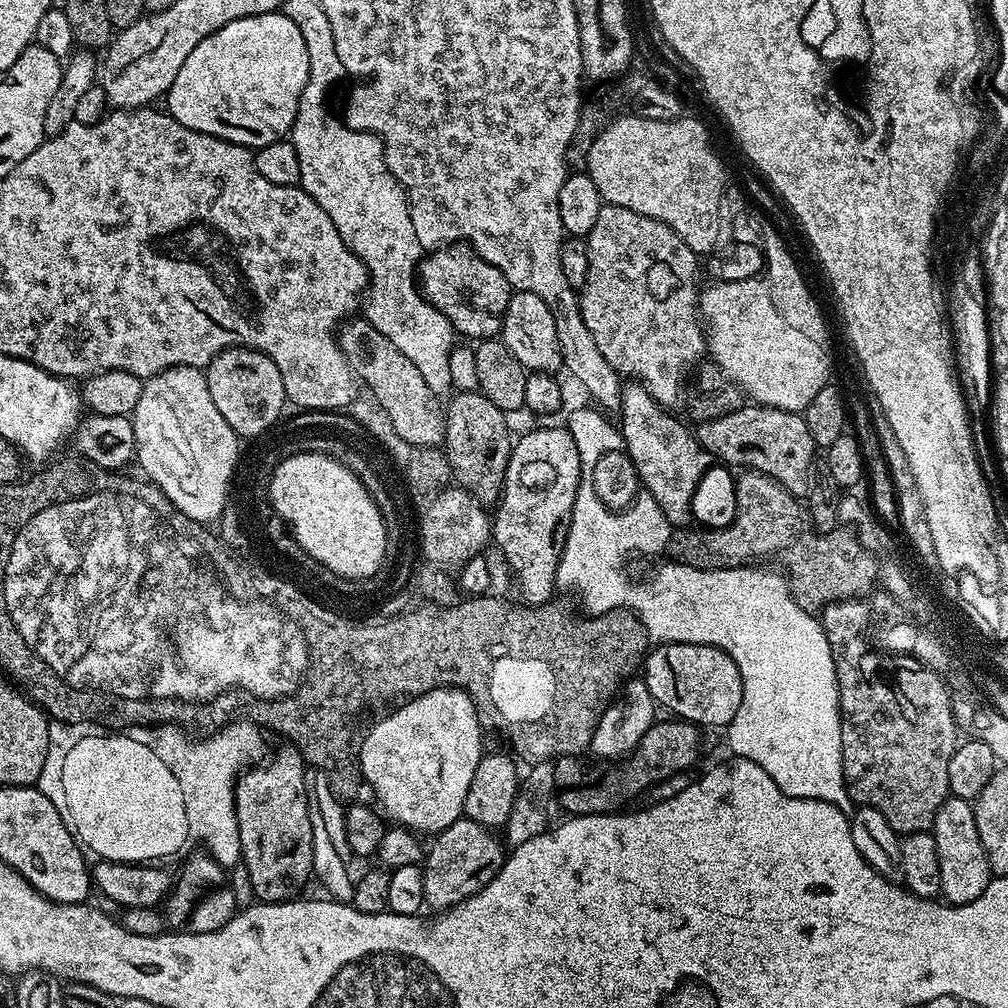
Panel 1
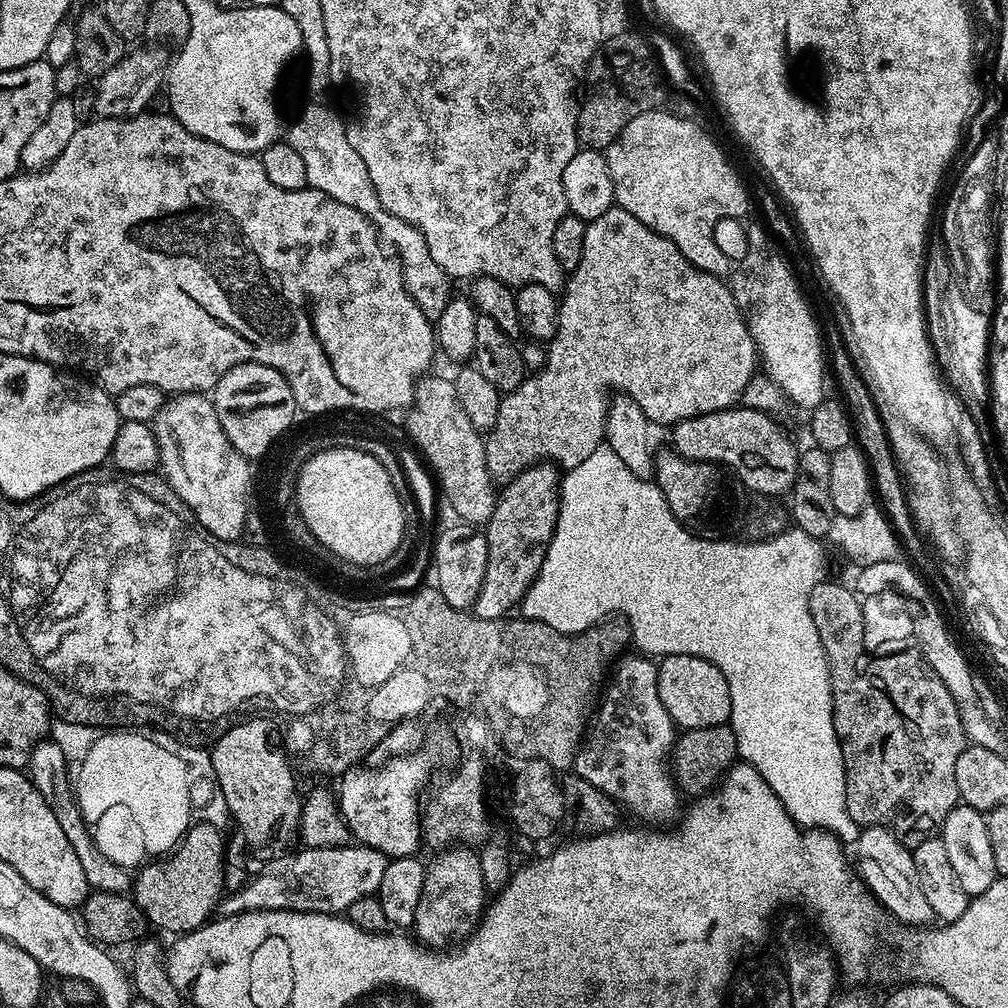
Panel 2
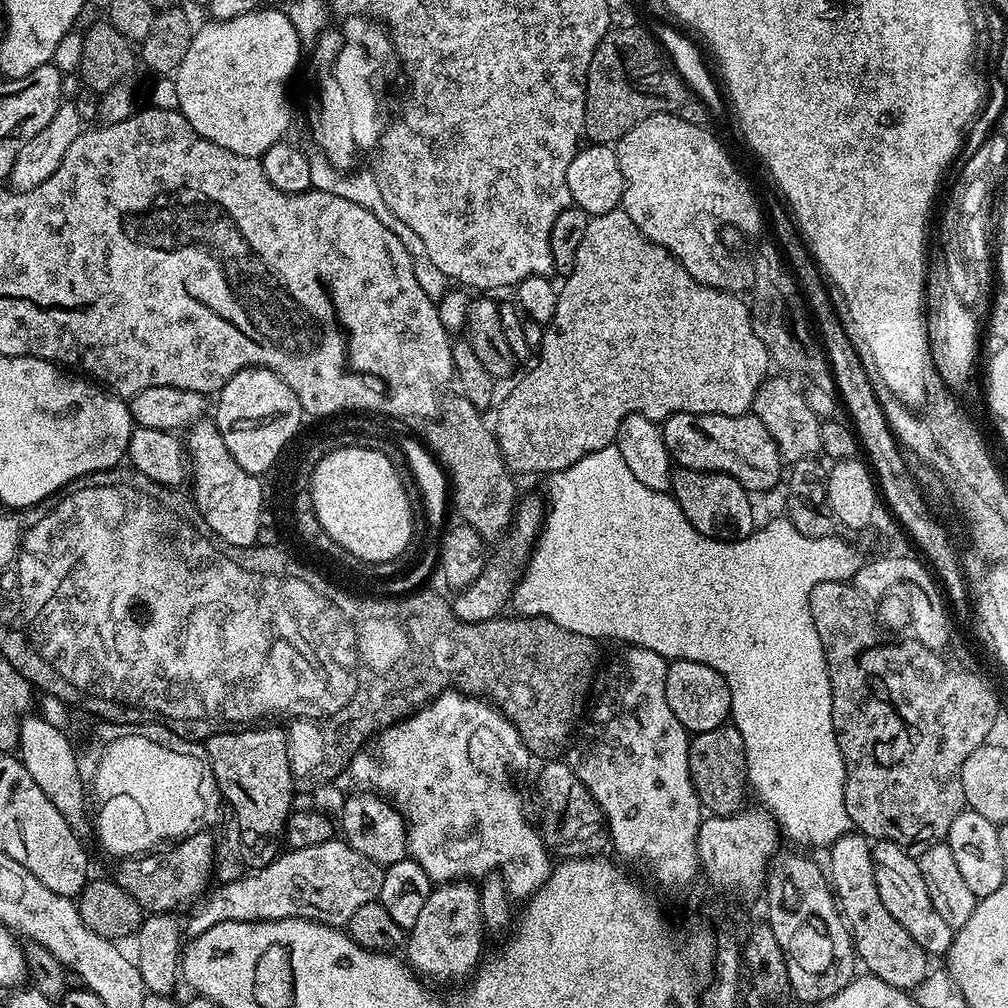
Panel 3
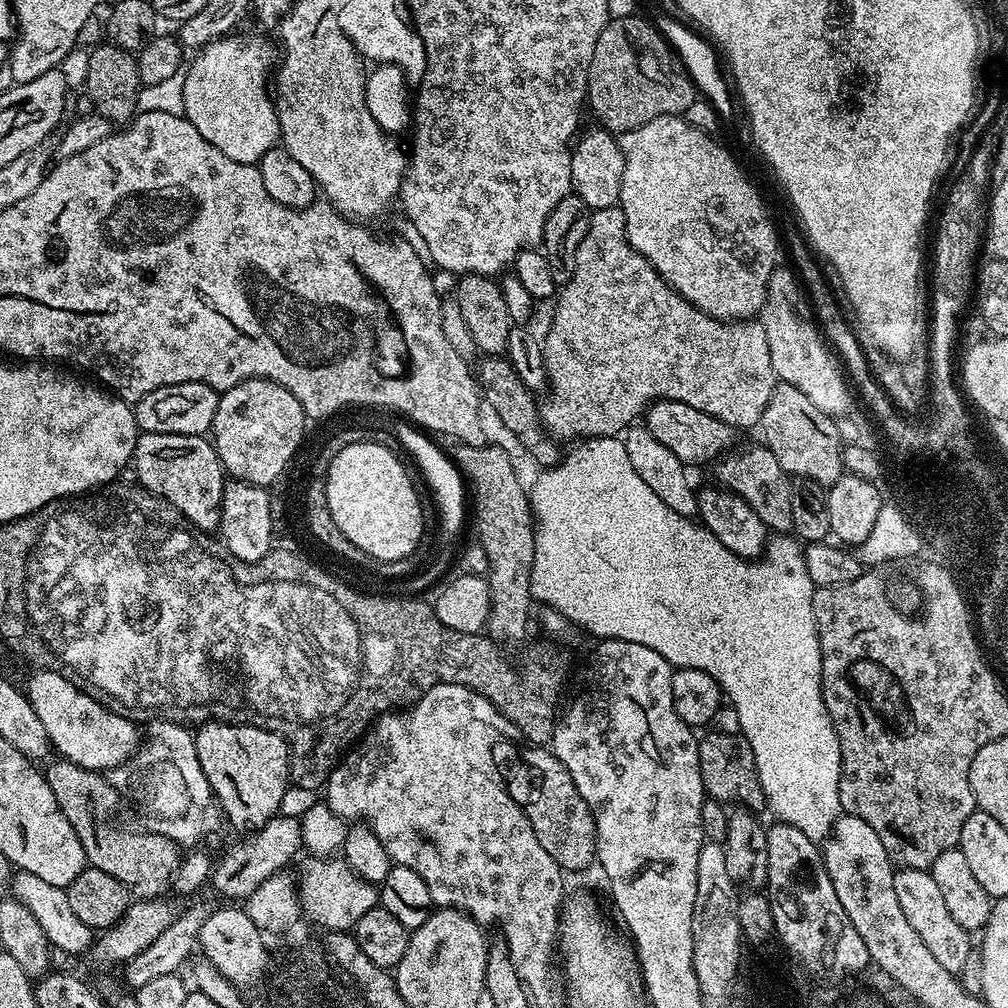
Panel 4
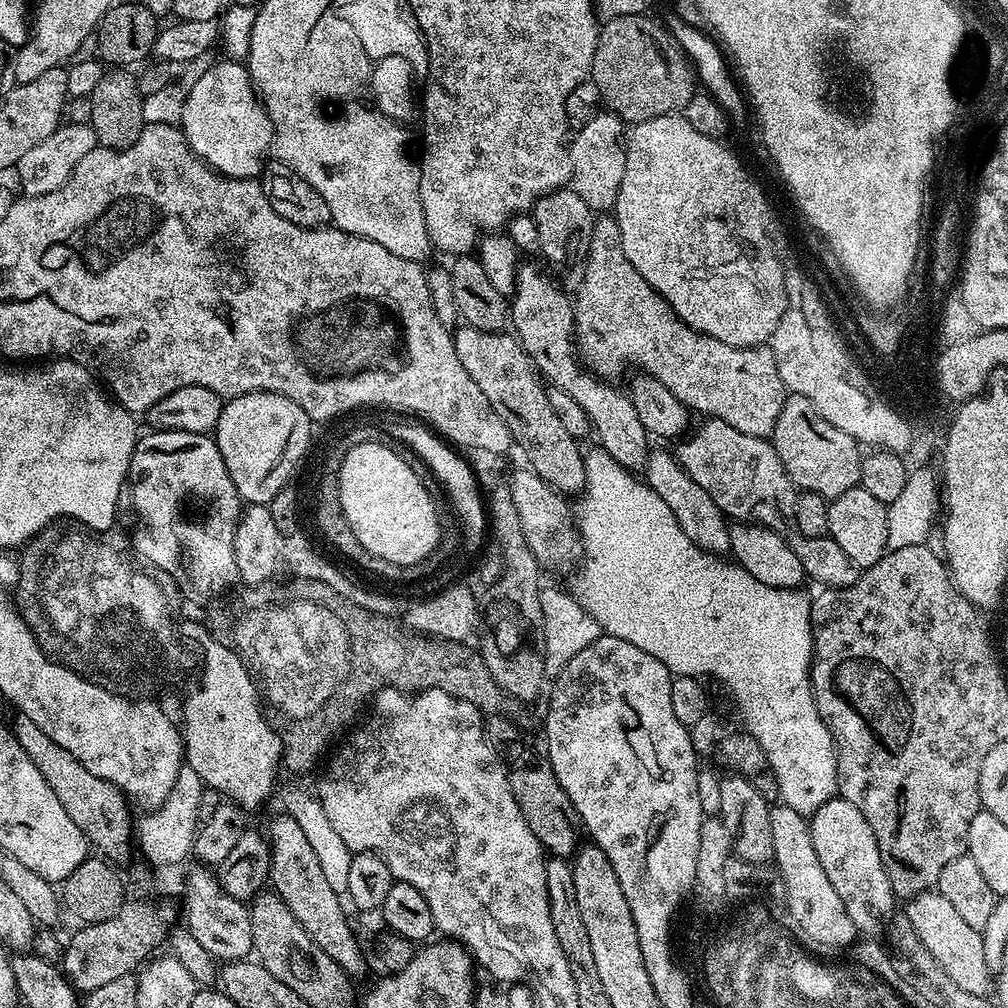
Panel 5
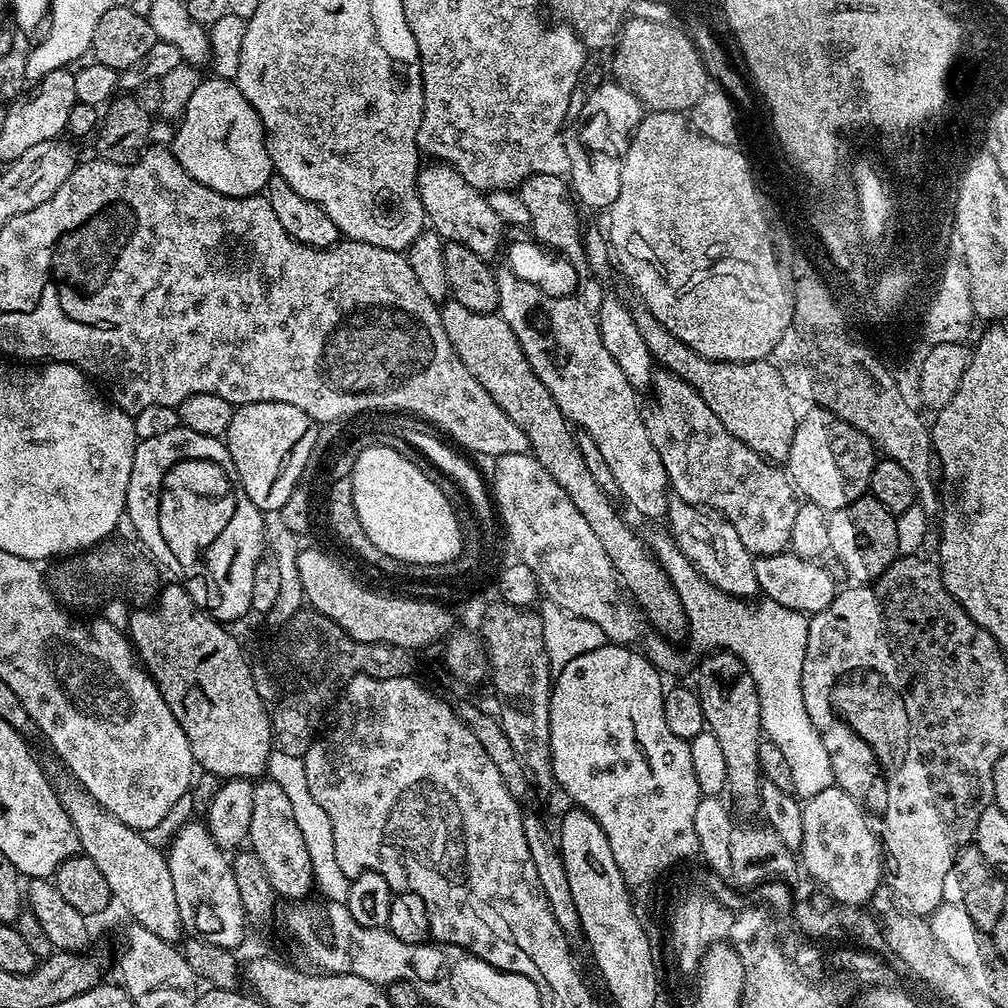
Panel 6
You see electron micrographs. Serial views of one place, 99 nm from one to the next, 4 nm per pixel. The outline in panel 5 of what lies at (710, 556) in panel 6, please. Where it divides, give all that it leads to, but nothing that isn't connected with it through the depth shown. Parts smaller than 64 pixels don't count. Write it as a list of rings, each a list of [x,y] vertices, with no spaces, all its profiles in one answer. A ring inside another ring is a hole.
[[[649,451],[642,476],[654,490],[654,494],[658,494],[658,498],[662,498],[666,506],[670,506],[674,518],[678,518],[678,526],[682,526],[682,534],[686,534],[686,538],[690,538],[694,546],[698,546],[703,552],[713,554],[724,554],[729,551],[730,524],[724,511],[716,505],[714,498],[710,498],[710,494],[706,494],[706,490],[702,490],[702,486],[698,486],[698,482],[688,477],[686,470],[682,470],[682,466],[671,451]]]

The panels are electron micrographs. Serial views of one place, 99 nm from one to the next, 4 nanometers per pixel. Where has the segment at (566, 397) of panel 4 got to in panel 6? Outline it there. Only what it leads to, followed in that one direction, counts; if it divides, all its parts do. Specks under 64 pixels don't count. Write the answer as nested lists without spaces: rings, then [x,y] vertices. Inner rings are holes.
[[[645,315],[642,329],[646,338],[646,346],[650,346],[653,361],[663,371],[672,372],[682,378],[698,394],[702,394],[702,402],[714,410],[718,422],[738,438],[750,450],[754,450],[769,462],[787,461],[790,454],[790,442],[794,438],[798,412],[792,409],[794,397],[788,392],[771,359],[754,362],[726,362],[711,360],[699,356],[690,346],[686,346],[674,334],[667,332],[654,317]]]

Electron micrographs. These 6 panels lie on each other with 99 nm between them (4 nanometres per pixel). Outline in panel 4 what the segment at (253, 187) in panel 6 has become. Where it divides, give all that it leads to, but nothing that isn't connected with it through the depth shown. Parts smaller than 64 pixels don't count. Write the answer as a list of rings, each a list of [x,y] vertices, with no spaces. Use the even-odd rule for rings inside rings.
[[[229,34],[223,39],[213,40],[195,53],[196,61],[187,67],[185,84],[185,108],[183,115],[210,142],[210,146],[218,146],[226,158],[234,158],[234,162],[259,165],[262,154],[277,147],[280,140],[280,123],[276,117],[276,105],[270,95],[270,73],[274,68],[272,48],[264,40],[256,36],[238,36]]]

